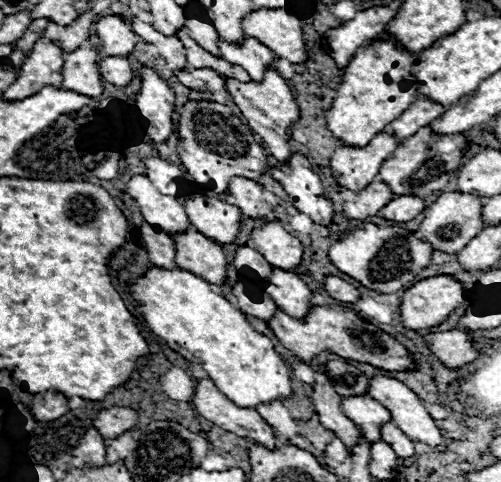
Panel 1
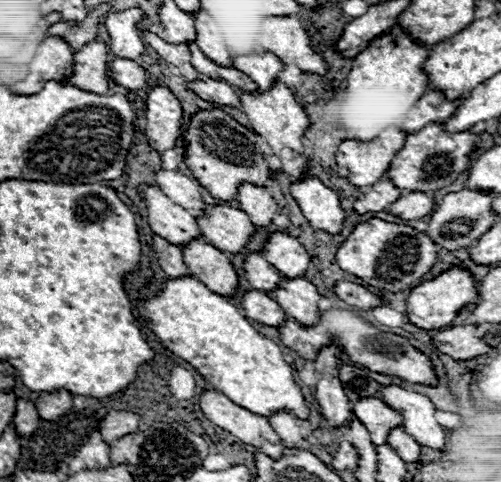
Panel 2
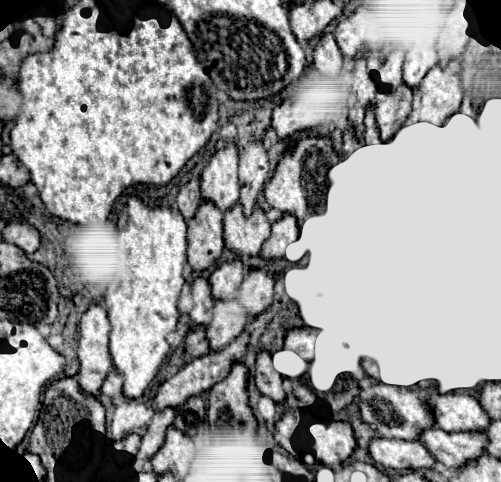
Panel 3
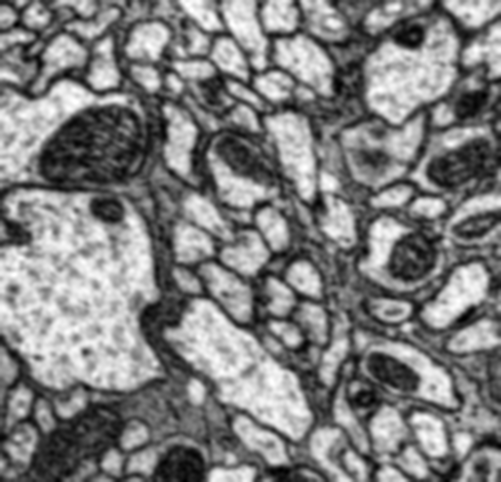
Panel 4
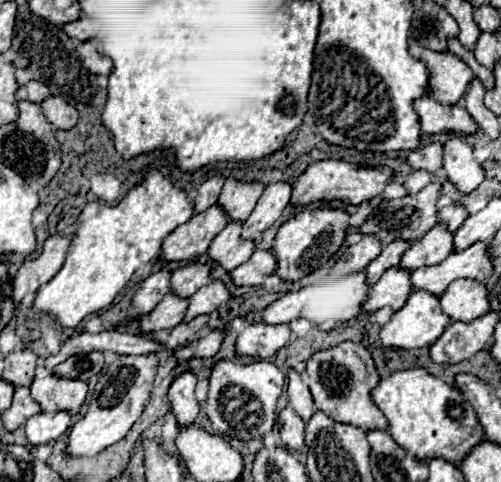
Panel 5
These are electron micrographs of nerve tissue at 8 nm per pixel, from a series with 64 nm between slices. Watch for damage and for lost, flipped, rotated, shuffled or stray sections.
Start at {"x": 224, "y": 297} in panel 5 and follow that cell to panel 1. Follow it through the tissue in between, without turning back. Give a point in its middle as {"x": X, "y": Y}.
{"x": 284, "y": 252}

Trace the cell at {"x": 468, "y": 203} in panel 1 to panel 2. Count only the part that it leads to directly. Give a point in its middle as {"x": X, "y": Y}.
{"x": 461, "y": 217}

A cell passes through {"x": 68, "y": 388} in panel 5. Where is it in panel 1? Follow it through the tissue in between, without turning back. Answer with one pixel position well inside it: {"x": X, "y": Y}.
{"x": 369, "y": 414}

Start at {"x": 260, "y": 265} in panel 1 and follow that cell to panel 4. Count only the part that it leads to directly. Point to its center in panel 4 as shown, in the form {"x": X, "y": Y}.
{"x": 280, "y": 299}

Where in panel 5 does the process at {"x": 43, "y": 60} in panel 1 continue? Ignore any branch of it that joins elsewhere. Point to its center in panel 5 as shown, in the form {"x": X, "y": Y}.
{"x": 448, "y": 77}

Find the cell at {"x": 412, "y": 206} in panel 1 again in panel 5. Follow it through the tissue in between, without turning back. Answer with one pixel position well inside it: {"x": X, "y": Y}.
{"x": 291, "y": 428}

